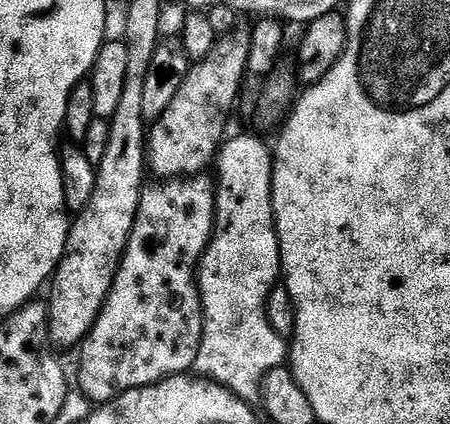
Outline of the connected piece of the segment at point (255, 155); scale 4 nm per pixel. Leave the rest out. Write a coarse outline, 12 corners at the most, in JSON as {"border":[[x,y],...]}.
{"border":[[220,144],[195,372],[253,405],[286,343],[274,151]]}

